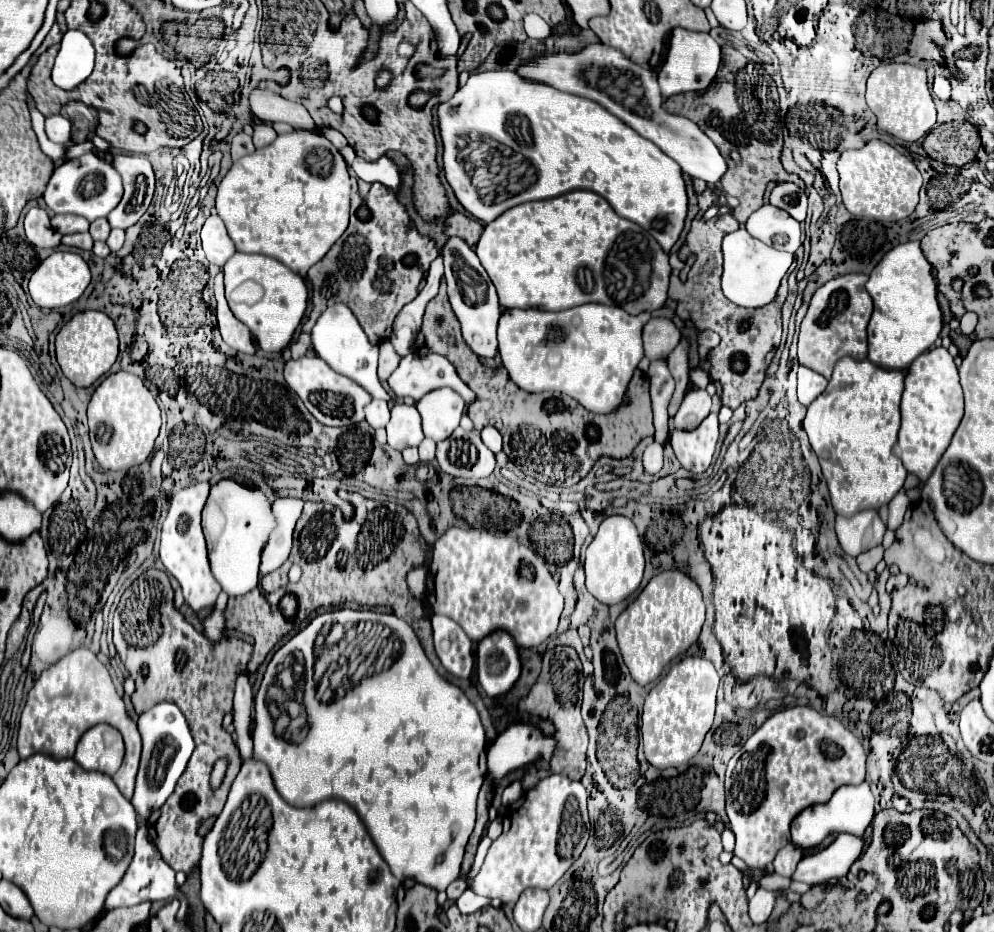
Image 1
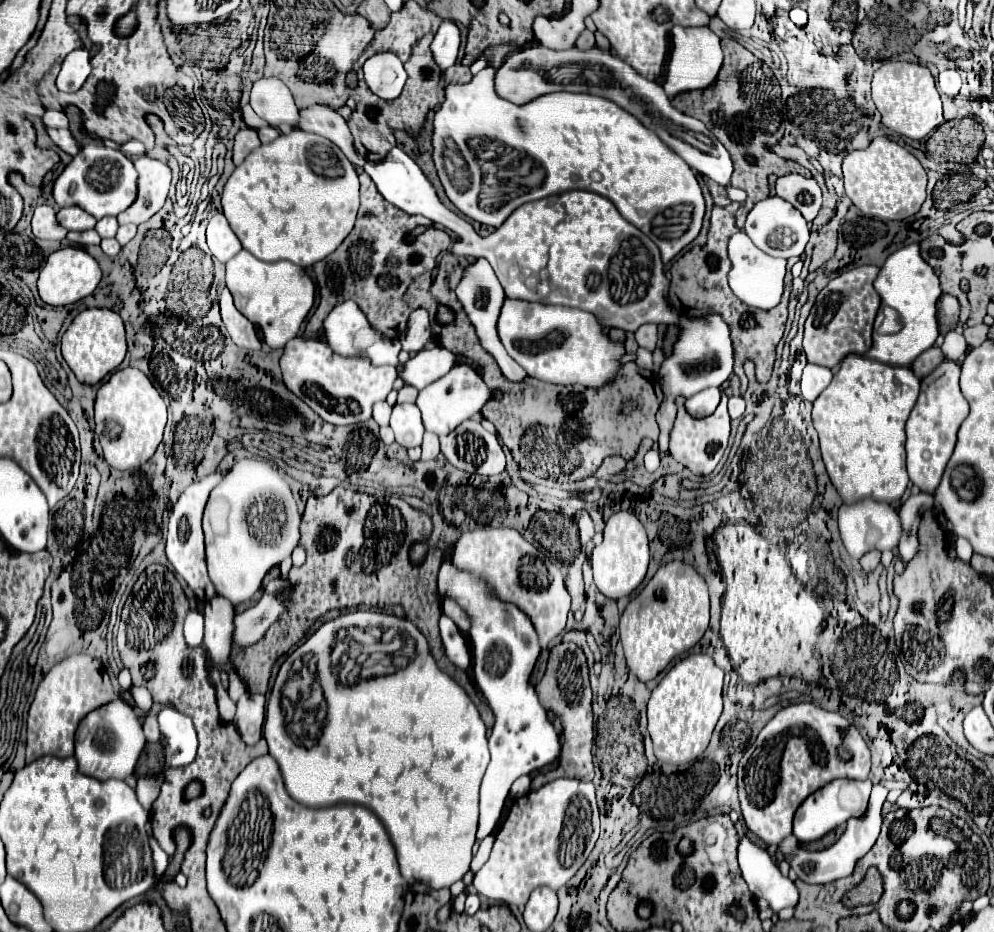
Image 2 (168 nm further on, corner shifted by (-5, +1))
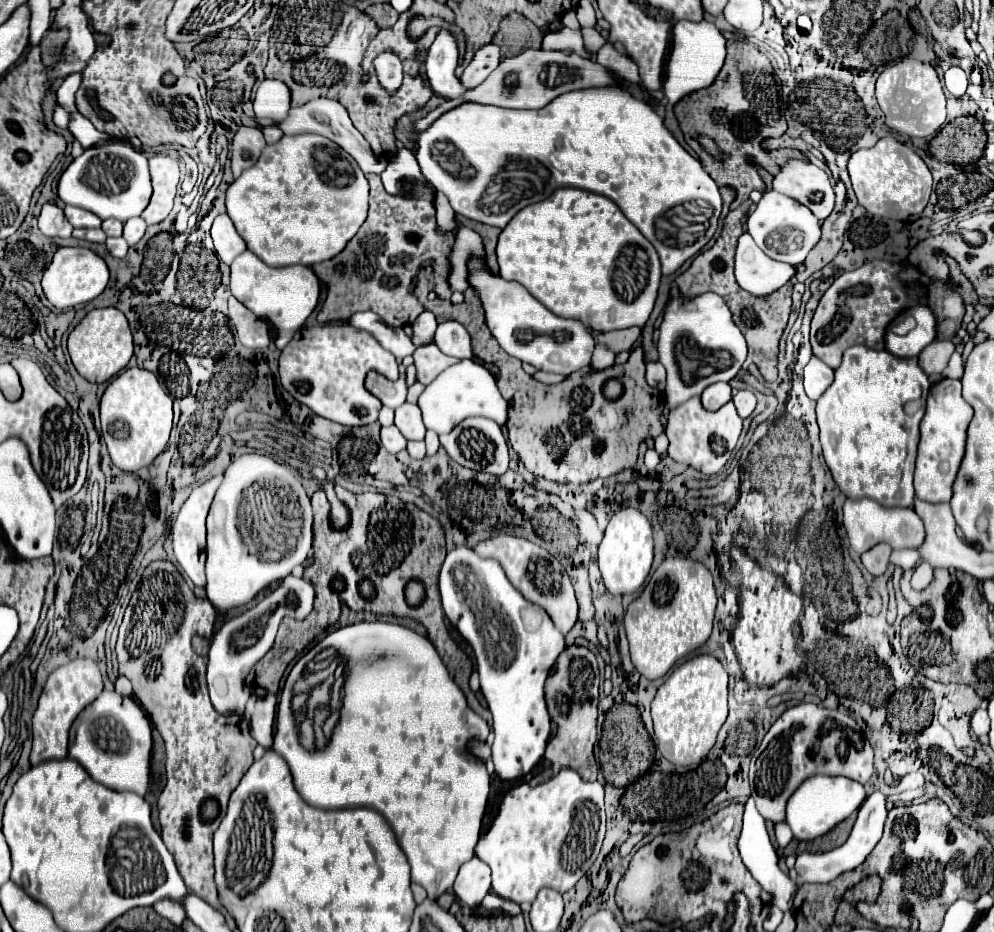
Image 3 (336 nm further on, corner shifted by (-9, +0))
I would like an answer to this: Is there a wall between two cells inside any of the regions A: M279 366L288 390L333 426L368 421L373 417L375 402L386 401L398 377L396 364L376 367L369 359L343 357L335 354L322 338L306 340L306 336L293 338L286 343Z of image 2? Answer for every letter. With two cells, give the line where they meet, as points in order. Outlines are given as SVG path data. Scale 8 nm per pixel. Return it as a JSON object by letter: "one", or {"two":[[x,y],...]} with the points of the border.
{"A":"one"}

